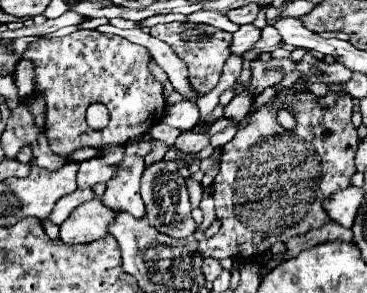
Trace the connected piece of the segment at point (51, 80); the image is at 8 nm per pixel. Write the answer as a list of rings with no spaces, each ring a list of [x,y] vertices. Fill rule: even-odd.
[[[76,29],[66,37],[42,37],[30,43],[22,57],[34,63],[34,83],[46,101],[46,135],[56,155],[66,157],[80,147],[126,145],[130,139],[148,133],[164,117],[162,83],[148,71],[150,53],[124,37]],[[94,101],[106,105],[110,113],[110,123],[100,131],[86,125],[86,109]]]

